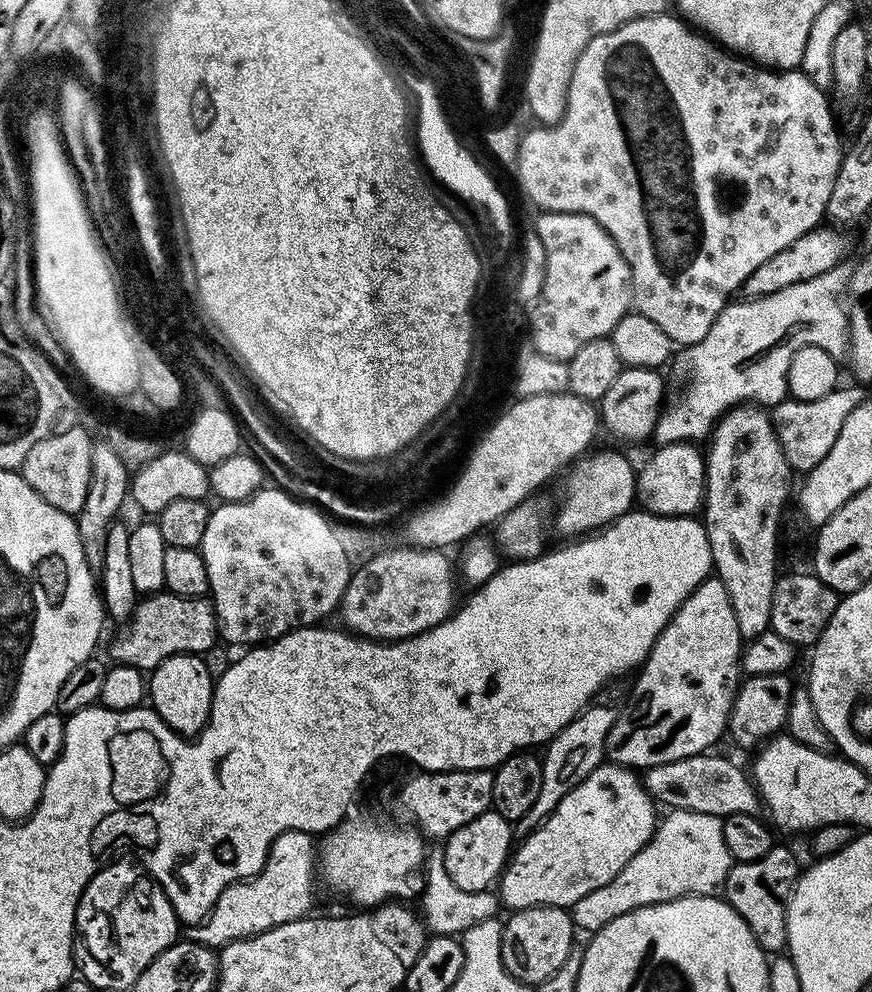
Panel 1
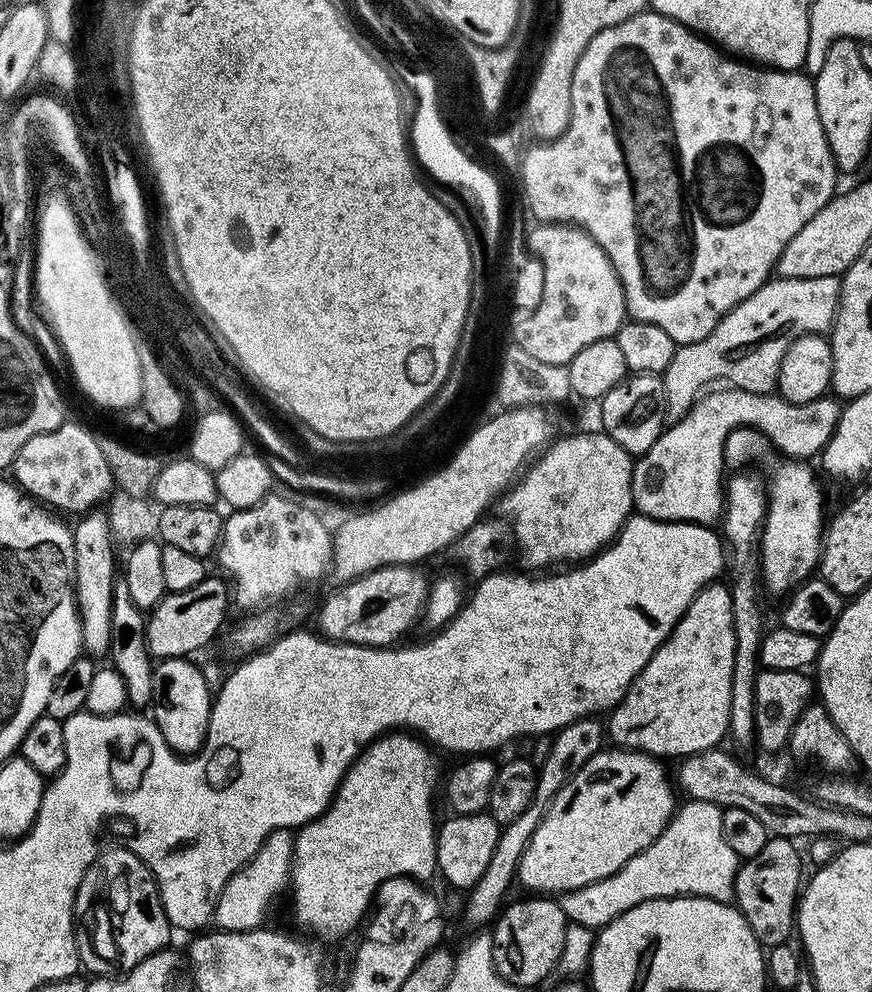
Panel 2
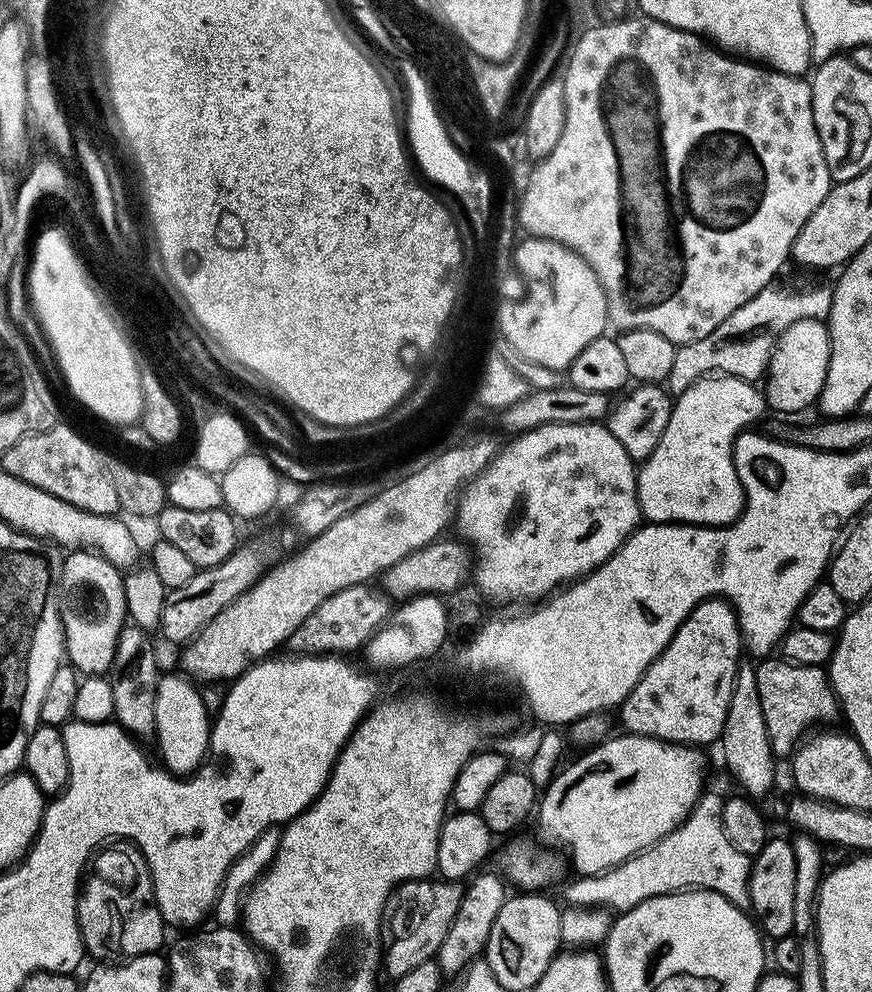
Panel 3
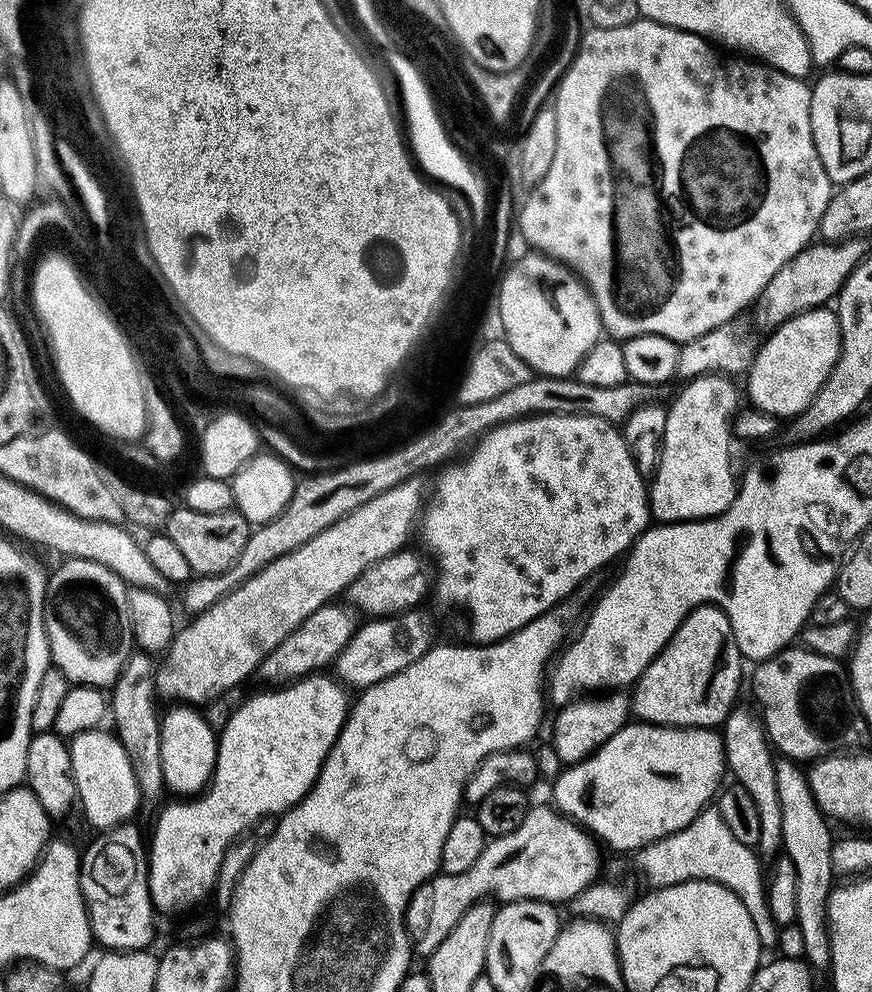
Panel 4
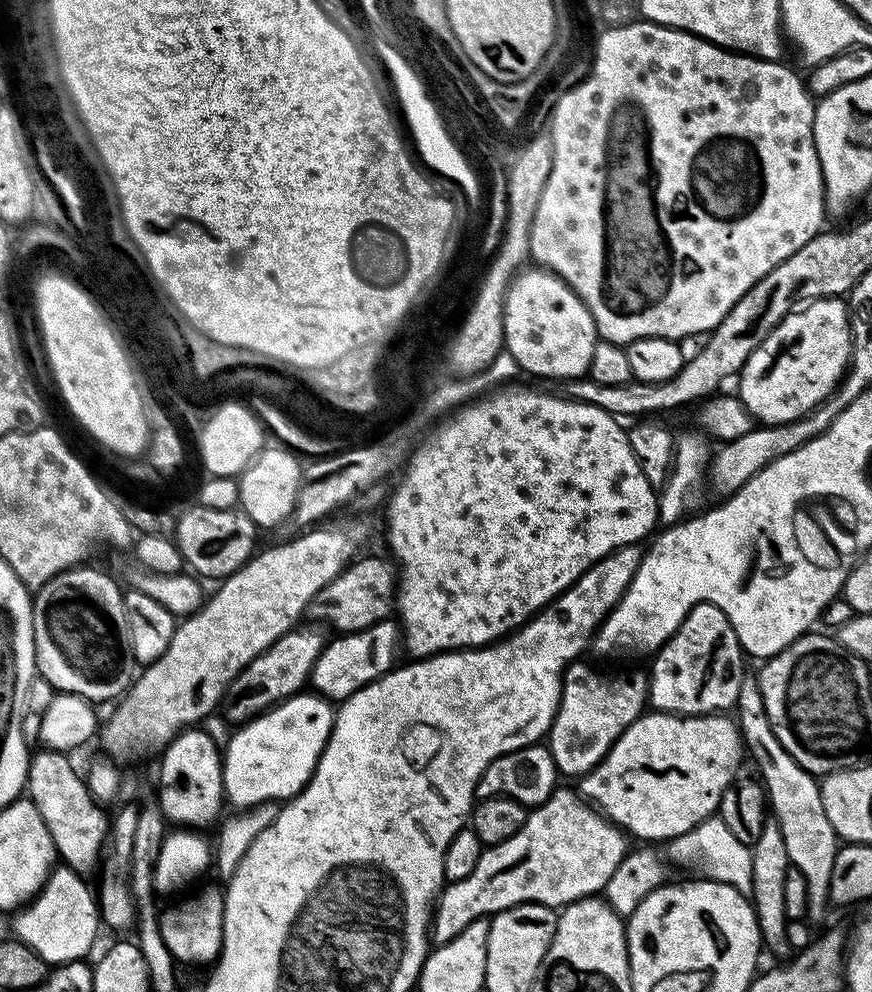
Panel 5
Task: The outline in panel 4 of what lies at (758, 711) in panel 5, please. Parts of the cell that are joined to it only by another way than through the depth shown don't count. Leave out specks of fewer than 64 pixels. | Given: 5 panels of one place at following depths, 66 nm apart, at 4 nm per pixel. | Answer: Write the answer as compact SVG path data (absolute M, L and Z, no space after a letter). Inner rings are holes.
M787 758L776 760L778 802L782 806L782 852L790 858L790 862L794 862L796 871L794 910L796 925L798 930L802 930L802 943L806 945L803 959L813 973L820 974L832 962L832 938L828 935L828 899L834 887L830 864L834 834L828 829L829 821L816 804L807 775L796 768L799 767Z

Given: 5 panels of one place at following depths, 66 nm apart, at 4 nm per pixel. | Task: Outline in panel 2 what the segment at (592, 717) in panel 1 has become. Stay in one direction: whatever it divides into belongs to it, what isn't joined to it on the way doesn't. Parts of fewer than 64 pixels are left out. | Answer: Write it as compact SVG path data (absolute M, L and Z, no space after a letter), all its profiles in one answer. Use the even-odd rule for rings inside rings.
M599 719L575 720L551 737L552 745L544 756L544 765L541 763L538 768L536 797L523 814L518 814L518 818L514 818L514 822L503 825L498 846L494 850L494 858L490 858L490 866L486 866L486 874L482 874L482 878L478 878L478 882L467 893L468 902L464 906L464 920L468 924L473 924L473 929L483 929L495 921L509 899L508 887L511 886L512 880L514 884L517 879L522 854L528 849L530 838L538 830L544 815L548 813L552 799L556 797L558 790L562 790L562 786L571 776L578 774L578 770L582 770L582 766L586 766L586 762L590 762L590 758L594 758L594 754L601 751L603 744L600 743L605 743L606 732L601 721L599 724L596 720Z

